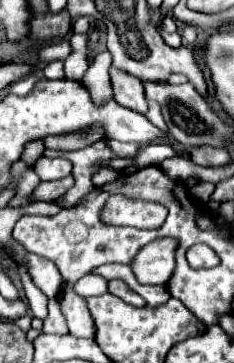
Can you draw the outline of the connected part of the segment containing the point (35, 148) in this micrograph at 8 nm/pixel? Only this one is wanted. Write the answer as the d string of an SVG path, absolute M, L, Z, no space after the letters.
M31 141L29 145L25 145L25 151L23 151L23 161L27 165L35 165L35 161L43 155L45 147L43 147L43 141Z

